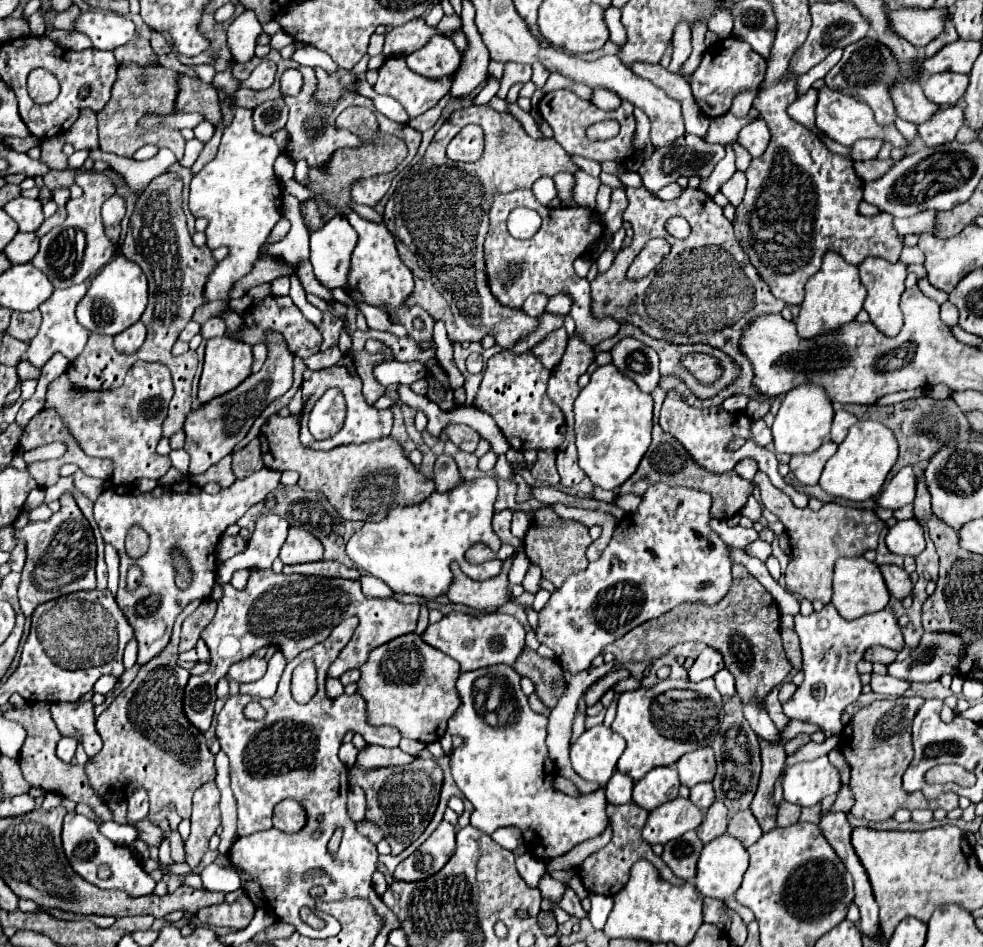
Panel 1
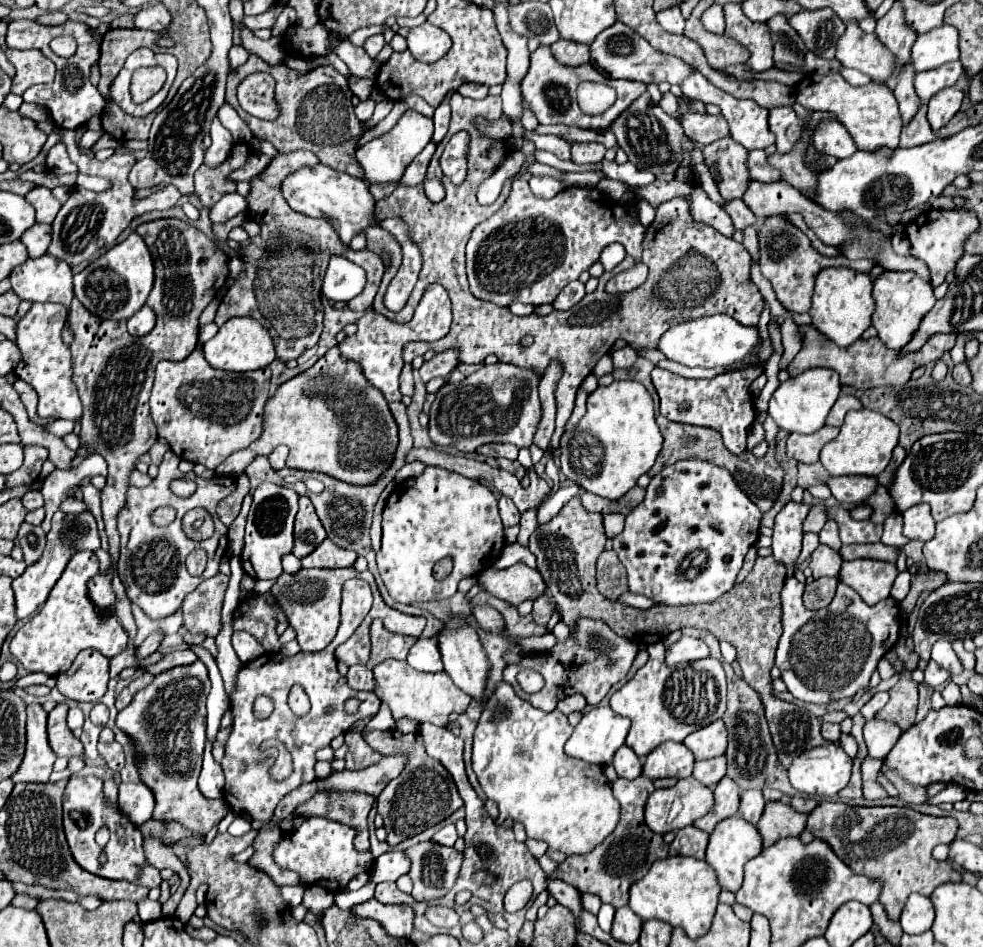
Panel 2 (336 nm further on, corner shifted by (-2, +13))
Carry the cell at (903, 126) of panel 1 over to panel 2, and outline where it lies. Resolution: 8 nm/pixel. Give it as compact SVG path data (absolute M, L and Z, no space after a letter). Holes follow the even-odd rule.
M841 67L840 74L846 81L848 81L848 83L854 86L866 85L871 81L871 79L866 74L863 74L859 71L856 72L854 69Z

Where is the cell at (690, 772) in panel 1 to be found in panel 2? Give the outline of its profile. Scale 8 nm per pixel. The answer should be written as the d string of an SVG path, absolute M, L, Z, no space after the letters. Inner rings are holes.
M718 719L710 725L694 731L692 735L688 735L684 745L694 753L696 759L712 759L712 757L724 755L726 737L728 737L728 733L726 733L724 721Z

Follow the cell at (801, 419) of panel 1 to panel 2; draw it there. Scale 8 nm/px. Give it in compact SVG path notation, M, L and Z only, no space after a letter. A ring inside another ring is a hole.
M806 369L798 377L790 377L788 381L780 383L780 387L774 391L770 405L768 405L768 415L776 421L780 429L786 429L788 433L808 433L802 429L820 429L826 423L826 417L836 403L840 395L840 381L838 373L832 369Z

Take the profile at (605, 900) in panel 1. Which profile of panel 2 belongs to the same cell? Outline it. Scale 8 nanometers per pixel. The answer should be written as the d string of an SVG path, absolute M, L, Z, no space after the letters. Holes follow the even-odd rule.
M602 905L600 907L600 913L598 913L598 923L600 923L600 929L602 931L610 931L610 927L612 927L612 917L614 917L614 907L612 905Z

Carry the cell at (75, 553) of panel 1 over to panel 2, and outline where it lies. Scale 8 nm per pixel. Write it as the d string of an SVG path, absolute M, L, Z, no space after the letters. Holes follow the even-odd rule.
M56 511L54 517L52 517L52 529L48 533L48 543L46 543L44 555L38 559L38 563L30 565L12 583L12 589L16 593L16 617L18 619L30 617L46 601L48 593L52 591L54 583L60 579L66 563L70 561L70 557L76 551L82 551L82 549L96 551L98 547L100 547L100 537L98 537L98 531L96 531L96 521L90 515L90 511L80 513L80 515L70 515L70 513L64 513L64 511Z

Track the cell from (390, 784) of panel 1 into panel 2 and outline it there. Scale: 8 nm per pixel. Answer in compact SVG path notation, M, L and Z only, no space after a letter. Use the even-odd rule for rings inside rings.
M390 729L390 731L368 731L362 735L364 735L364 741L380 755L392 755L398 751L410 755L410 763L404 769L404 773L398 775L394 781L390 781L376 801L378 805L382 805L378 807L378 813L382 815L384 829L388 831L388 839L386 839L388 845L398 845L400 841L414 837L418 831L444 821L464 805L456 791L454 779L450 779L450 773L442 767L442 763L426 755L422 737L418 733L404 735L398 729Z

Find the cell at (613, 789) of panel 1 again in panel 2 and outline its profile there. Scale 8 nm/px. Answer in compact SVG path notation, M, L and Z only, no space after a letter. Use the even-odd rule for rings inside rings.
M626 745L616 751L612 765L622 779L636 779L642 773L642 759Z

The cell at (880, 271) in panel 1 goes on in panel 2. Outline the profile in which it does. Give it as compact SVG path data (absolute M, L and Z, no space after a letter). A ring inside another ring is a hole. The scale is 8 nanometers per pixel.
M884 271L874 279L874 299L876 311L872 315L872 325L876 327L880 341L890 349L902 349L918 331L922 317L936 303L932 285L928 281L920 279L916 273L900 273L900 271Z

